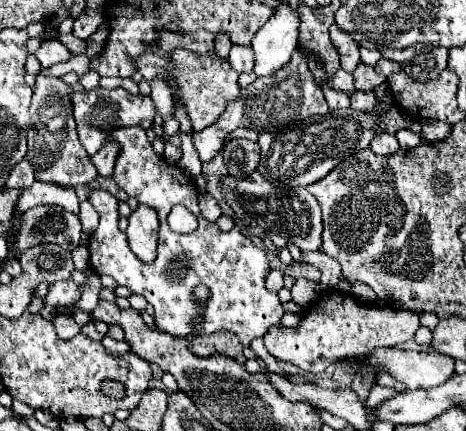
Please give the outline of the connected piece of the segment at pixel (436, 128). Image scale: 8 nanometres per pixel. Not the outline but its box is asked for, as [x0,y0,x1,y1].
[420,121,450,143]

